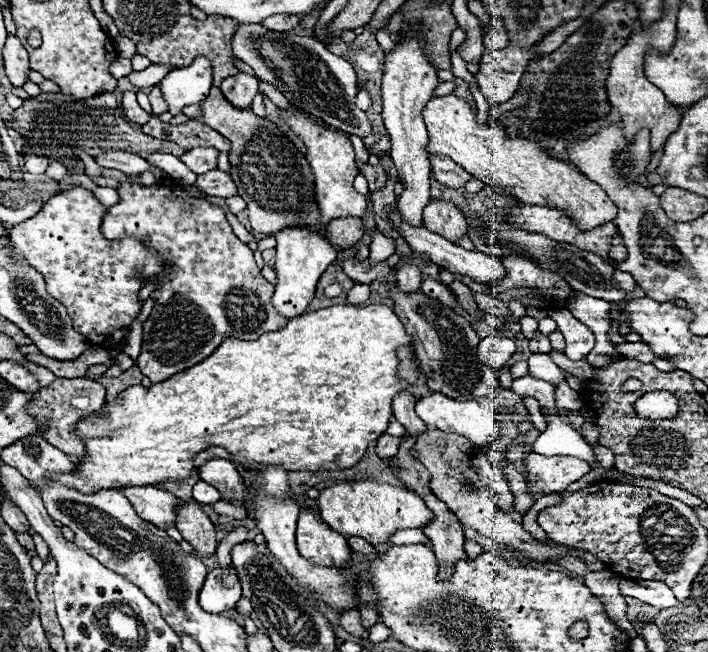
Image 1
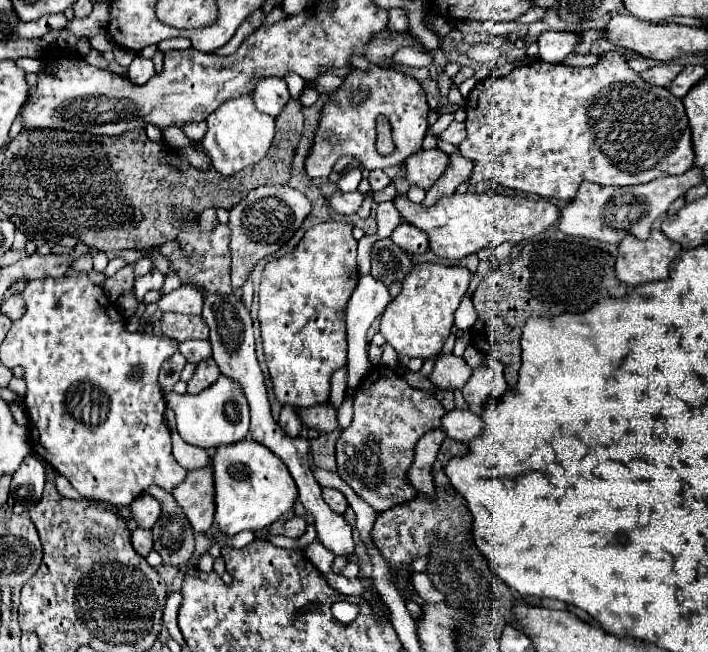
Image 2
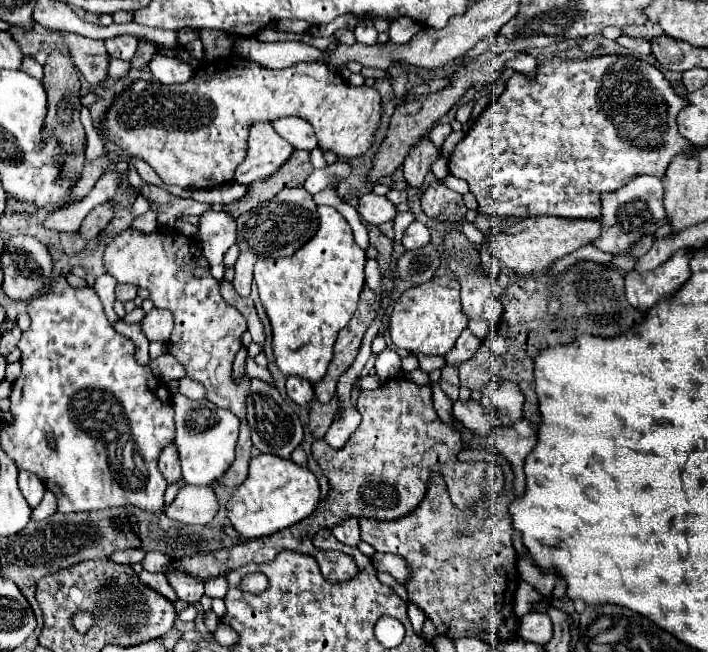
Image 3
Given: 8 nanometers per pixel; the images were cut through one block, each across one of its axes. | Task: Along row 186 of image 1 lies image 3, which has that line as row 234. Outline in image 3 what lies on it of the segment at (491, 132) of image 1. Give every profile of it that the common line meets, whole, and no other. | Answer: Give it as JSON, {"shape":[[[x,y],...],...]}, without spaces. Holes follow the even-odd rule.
{"shape":[[[536,216],[536,218],[524,218],[514,226],[506,228],[502,234],[494,236],[492,250],[502,260],[502,264],[512,268],[516,274],[530,274],[550,266],[558,258],[586,244],[592,244],[598,236],[600,236],[598,220],[568,220],[556,216]]]}

